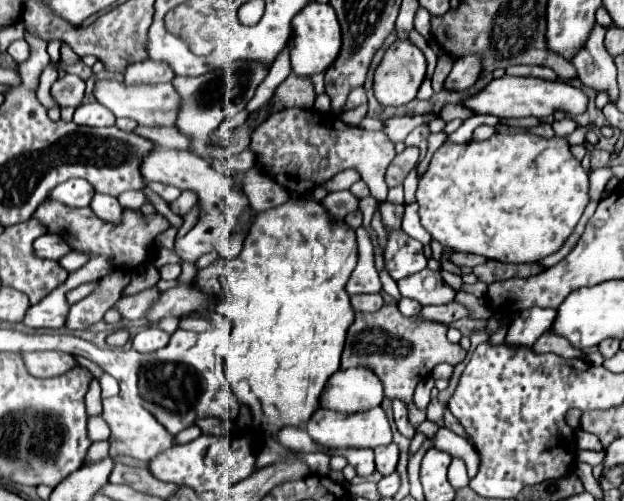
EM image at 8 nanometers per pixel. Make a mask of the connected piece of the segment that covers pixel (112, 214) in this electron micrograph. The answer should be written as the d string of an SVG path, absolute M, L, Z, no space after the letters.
M94 191L90 207L94 209L96 215L100 215L106 221L118 221L118 217L122 213L122 207L120 207L116 197L110 197L110 195L104 195L104 193L98 193L98 191Z

